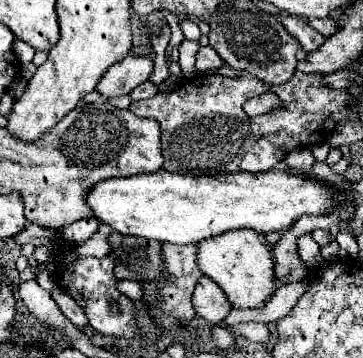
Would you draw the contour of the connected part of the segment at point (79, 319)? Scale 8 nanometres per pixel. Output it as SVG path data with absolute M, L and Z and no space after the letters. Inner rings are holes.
M52 290L52 300L58 304L58 308L62 310L62 314L78 328L84 328L88 324L84 310L72 300L72 296L68 296L68 292L64 290Z

